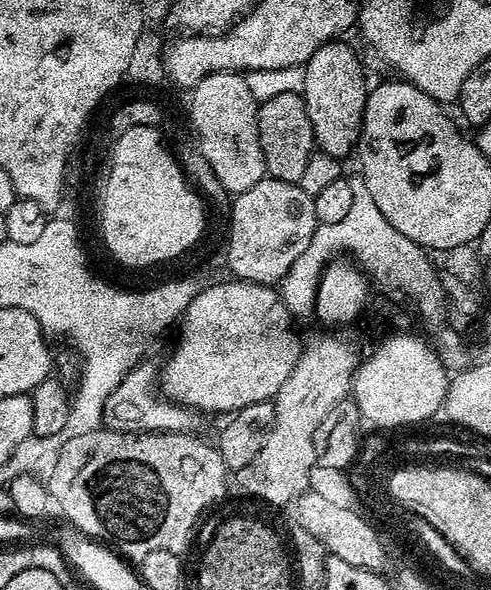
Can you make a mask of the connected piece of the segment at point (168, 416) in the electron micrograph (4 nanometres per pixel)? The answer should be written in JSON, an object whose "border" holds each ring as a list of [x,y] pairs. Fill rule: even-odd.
{"border":[[[143,361],[134,366],[112,389],[112,397],[104,405],[103,424],[119,431],[136,431],[145,433],[148,431],[180,431],[194,433],[199,429],[199,412],[183,407],[162,394],[160,390],[160,371],[157,366],[153,367],[150,361]]]}

